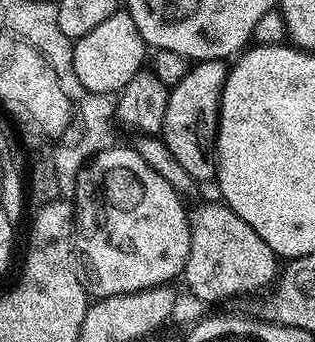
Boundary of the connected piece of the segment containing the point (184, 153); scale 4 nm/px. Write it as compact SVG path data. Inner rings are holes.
M225 60L200 61L187 68L184 79L170 89L168 107L164 111L161 139L176 155L180 167L199 183L213 182L216 177L216 138L218 135L218 106L222 104L222 88L228 65Z

